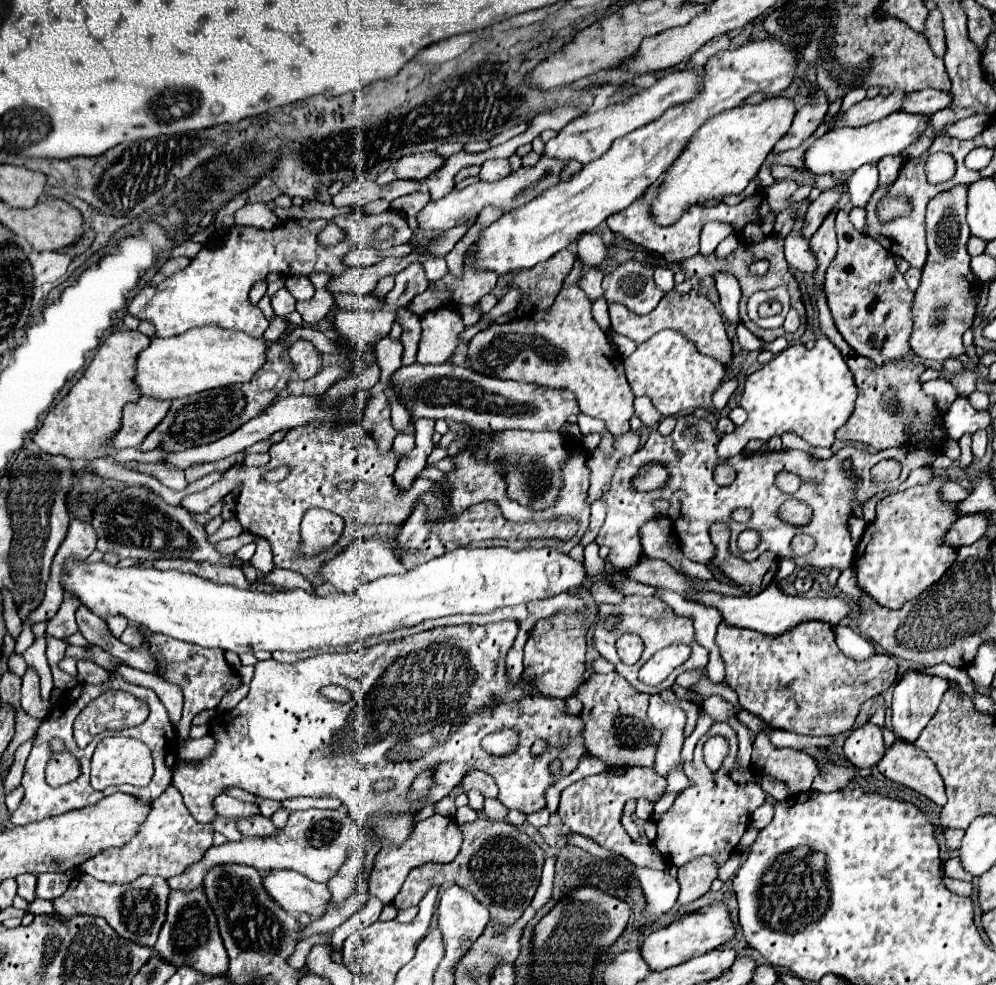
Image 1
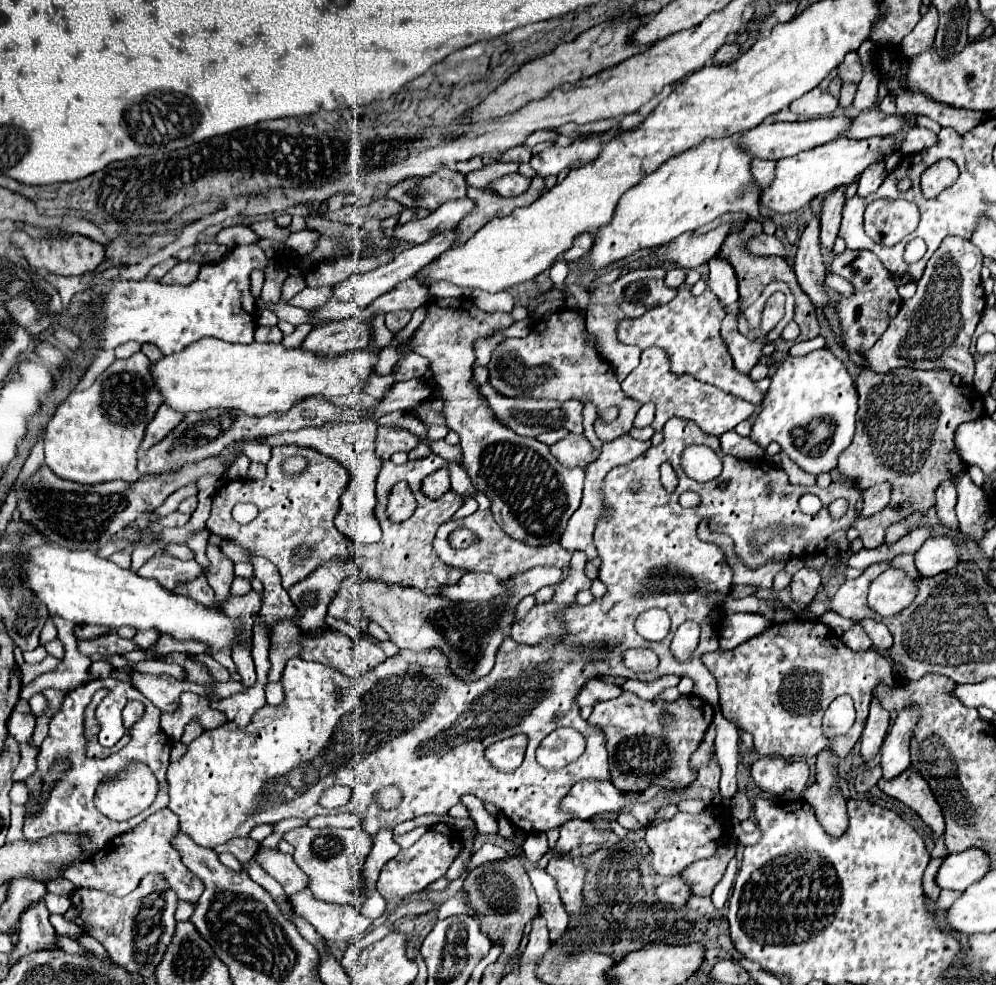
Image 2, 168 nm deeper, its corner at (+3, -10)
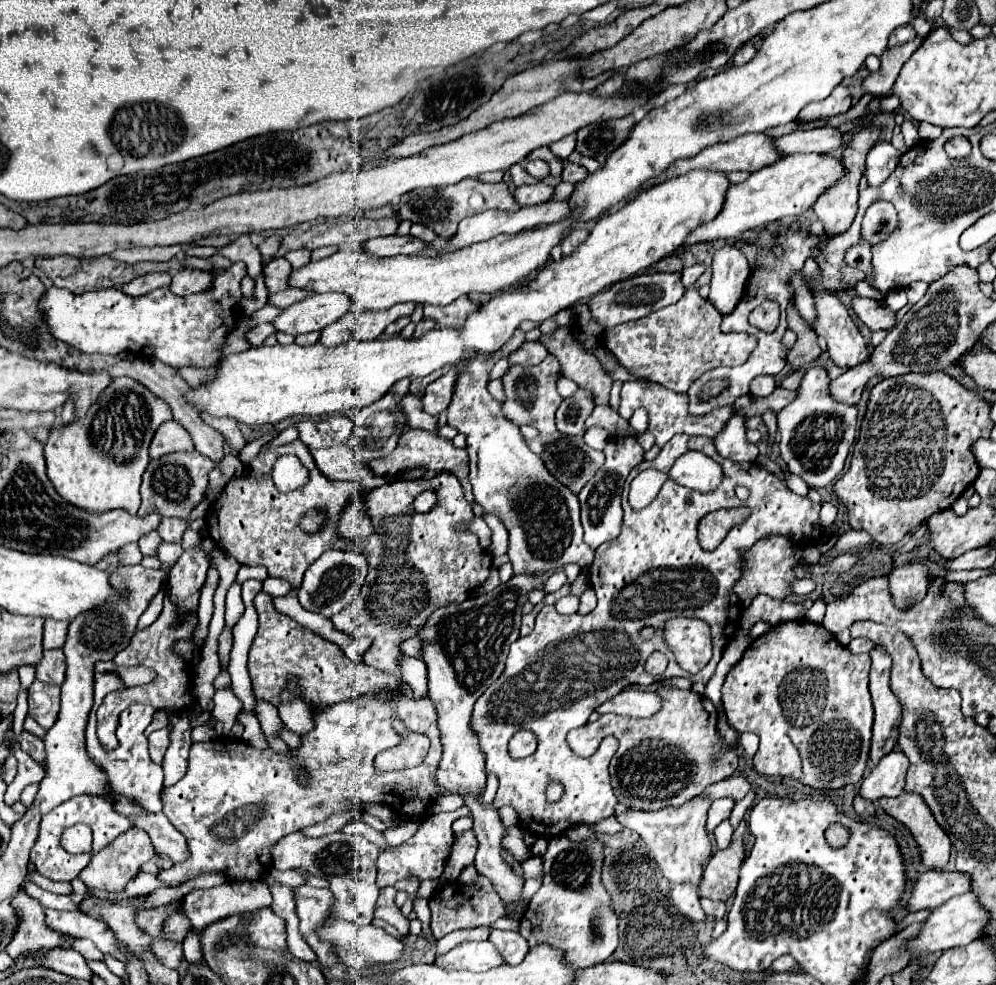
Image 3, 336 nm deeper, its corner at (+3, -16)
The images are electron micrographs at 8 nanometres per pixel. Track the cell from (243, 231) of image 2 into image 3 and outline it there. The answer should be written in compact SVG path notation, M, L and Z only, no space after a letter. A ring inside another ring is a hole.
M192 246L192 248L186 250L186 254L190 254L190 256L200 256L200 258L208 258L208 256L212 256L212 254L218 254L218 250L220 250L220 248L216 248L216 246Z

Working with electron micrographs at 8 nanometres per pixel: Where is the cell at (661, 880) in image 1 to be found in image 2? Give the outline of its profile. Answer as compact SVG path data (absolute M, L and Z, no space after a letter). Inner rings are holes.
M678 874L674 878L668 878L656 890L660 902L672 904L672 906L684 906L688 902L690 892L692 892L692 886L690 886L690 882L686 882L686 878L682 878L682 874Z

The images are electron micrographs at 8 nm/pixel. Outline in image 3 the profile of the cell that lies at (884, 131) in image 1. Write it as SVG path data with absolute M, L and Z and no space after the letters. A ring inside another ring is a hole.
M790 154L778 164L752 172L746 182L732 184L726 194L722 212L702 228L694 230L686 244L698 244L718 238L738 238L744 230L762 230L766 224L776 222L784 216L800 216L820 198L822 192L836 186L846 174L844 164L830 154Z

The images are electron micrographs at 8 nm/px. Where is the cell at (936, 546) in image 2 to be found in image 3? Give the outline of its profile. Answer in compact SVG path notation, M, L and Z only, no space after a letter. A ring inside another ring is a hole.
M910 562L904 566L896 566L890 572L890 594L898 608L906 608L906 604L914 604L926 596L930 584L930 570L924 562Z

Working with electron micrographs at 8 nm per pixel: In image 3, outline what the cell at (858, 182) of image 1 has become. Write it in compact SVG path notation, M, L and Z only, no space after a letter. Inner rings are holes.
M878 142L866 158L866 170L864 176L868 180L870 188L882 186L882 182L894 172L898 160L900 160L900 150L896 150L890 142Z

